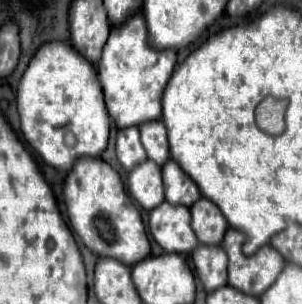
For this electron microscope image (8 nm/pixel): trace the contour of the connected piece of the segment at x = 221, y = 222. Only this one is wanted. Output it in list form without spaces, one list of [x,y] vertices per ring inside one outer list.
[[[200,198],[190,208],[192,214],[192,230],[196,232],[198,240],[202,244],[220,244],[224,238],[224,232],[228,230],[228,222],[224,220],[224,214],[216,204],[212,204],[208,198]]]

